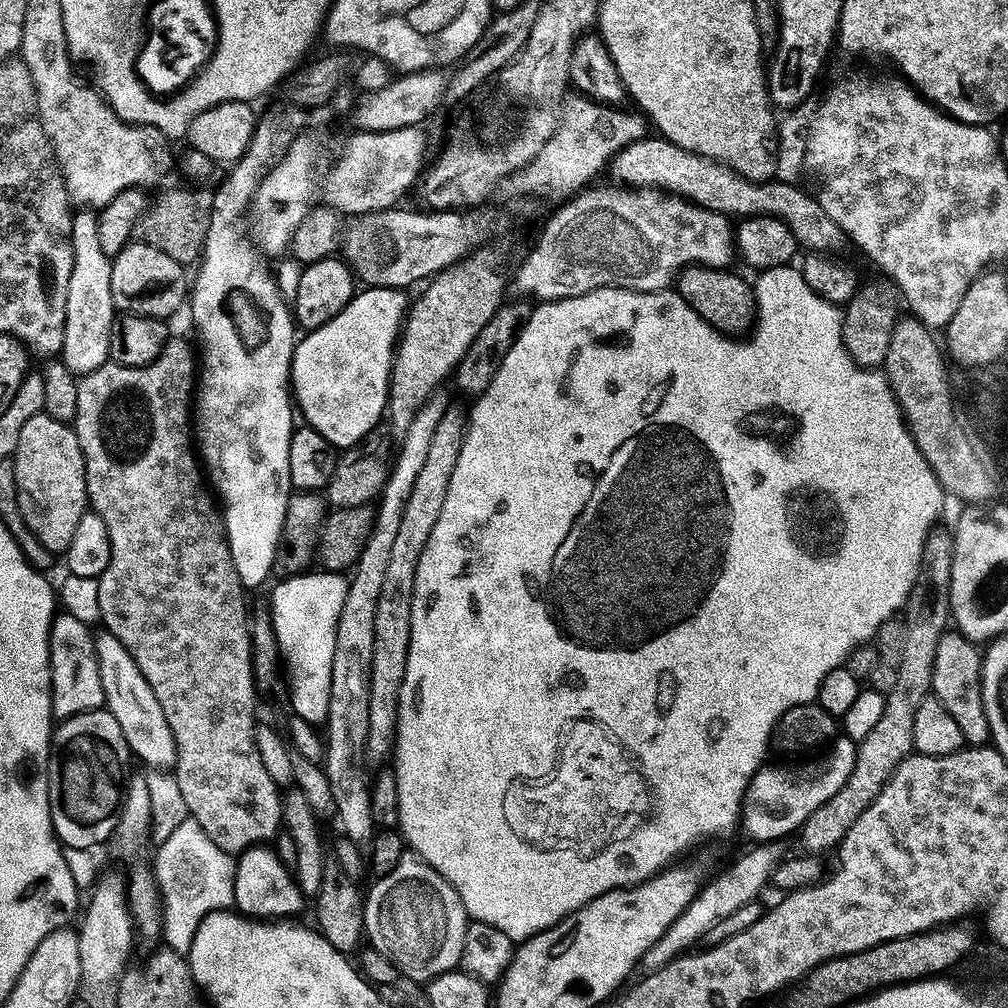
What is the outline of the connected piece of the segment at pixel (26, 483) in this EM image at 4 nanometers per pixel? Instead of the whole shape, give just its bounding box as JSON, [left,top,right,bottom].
[10,411,90,554]

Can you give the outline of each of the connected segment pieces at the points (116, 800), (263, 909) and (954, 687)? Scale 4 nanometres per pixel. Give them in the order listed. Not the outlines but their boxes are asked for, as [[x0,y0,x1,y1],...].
[[48,710,130,850],[234,846,306,922],[930,630,991,747]]

